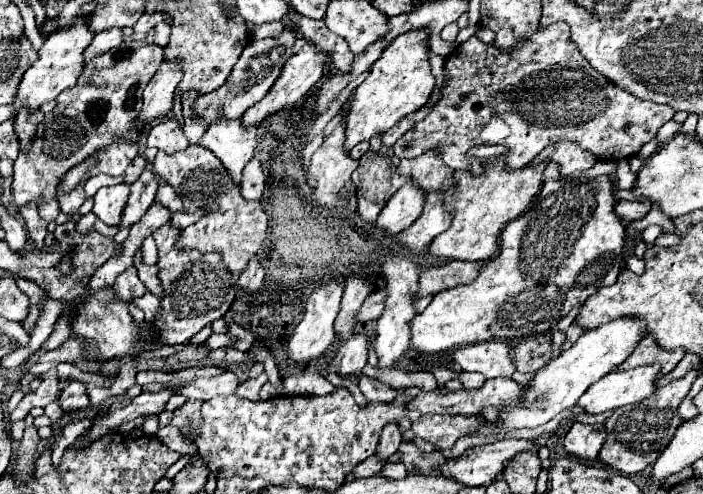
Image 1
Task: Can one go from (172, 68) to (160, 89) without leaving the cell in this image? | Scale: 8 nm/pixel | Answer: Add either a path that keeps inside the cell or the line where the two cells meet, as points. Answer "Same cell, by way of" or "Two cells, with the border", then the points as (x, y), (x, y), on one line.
Same cell, by way of (166, 79)

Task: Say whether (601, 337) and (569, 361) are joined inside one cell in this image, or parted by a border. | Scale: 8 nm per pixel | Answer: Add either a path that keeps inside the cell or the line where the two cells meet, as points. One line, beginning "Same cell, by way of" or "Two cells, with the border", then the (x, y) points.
Same cell, by way of (569, 360)

